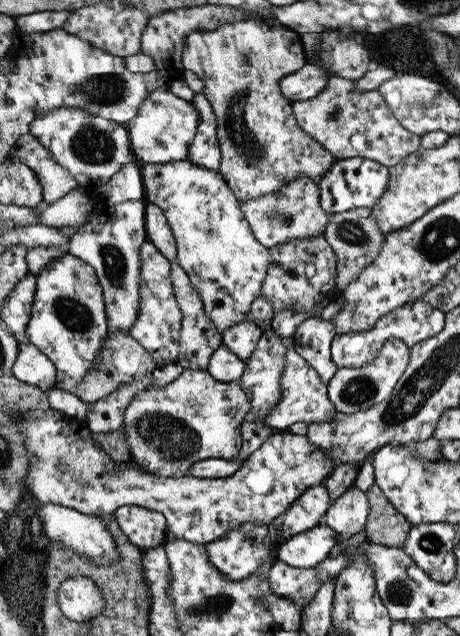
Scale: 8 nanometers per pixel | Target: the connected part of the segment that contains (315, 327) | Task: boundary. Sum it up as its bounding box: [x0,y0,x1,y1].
[294,316,340,387]

